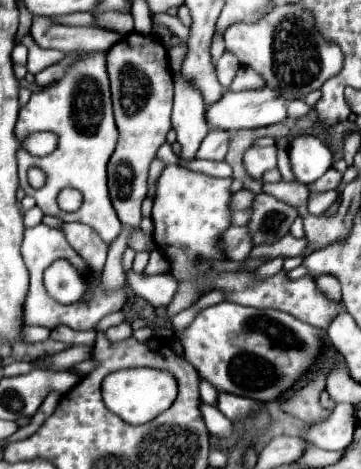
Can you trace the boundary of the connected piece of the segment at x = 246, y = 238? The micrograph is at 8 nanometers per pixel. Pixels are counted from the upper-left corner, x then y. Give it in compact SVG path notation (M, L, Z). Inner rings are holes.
M231 226L223 236L223 250L229 260L243 262L253 250L253 238L247 226Z

